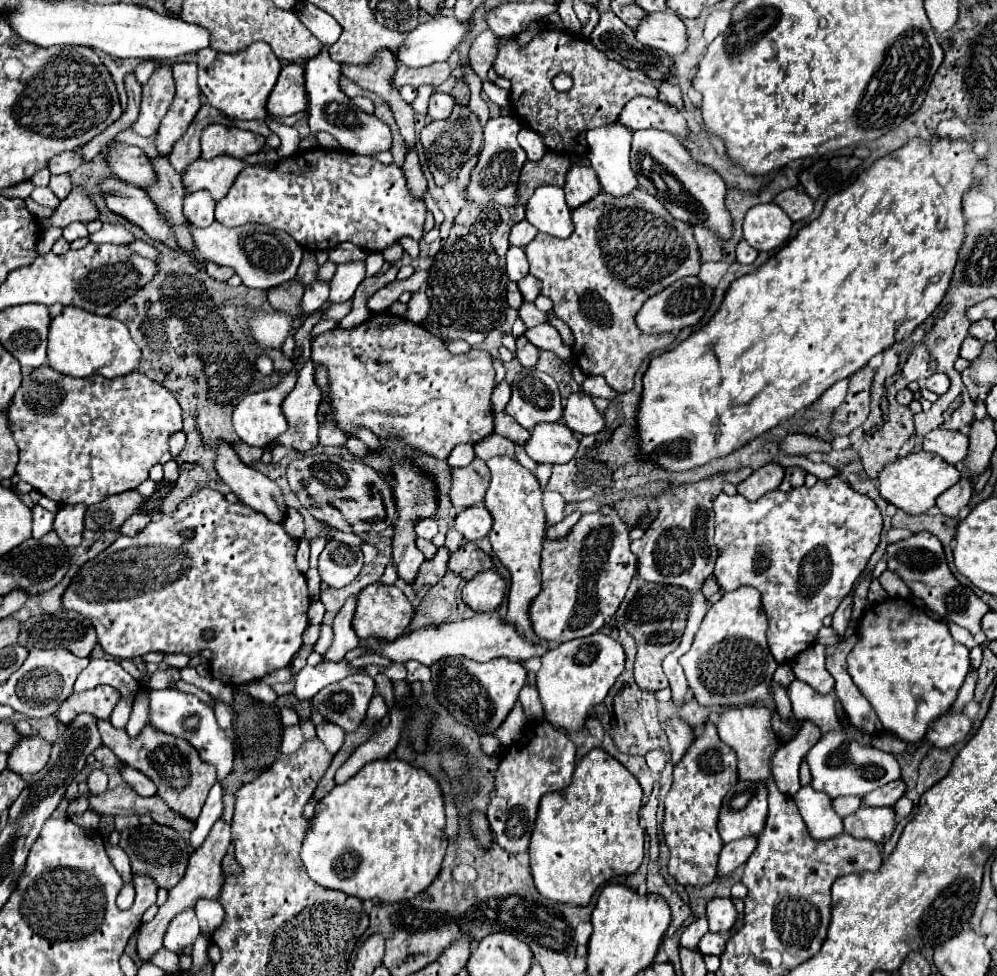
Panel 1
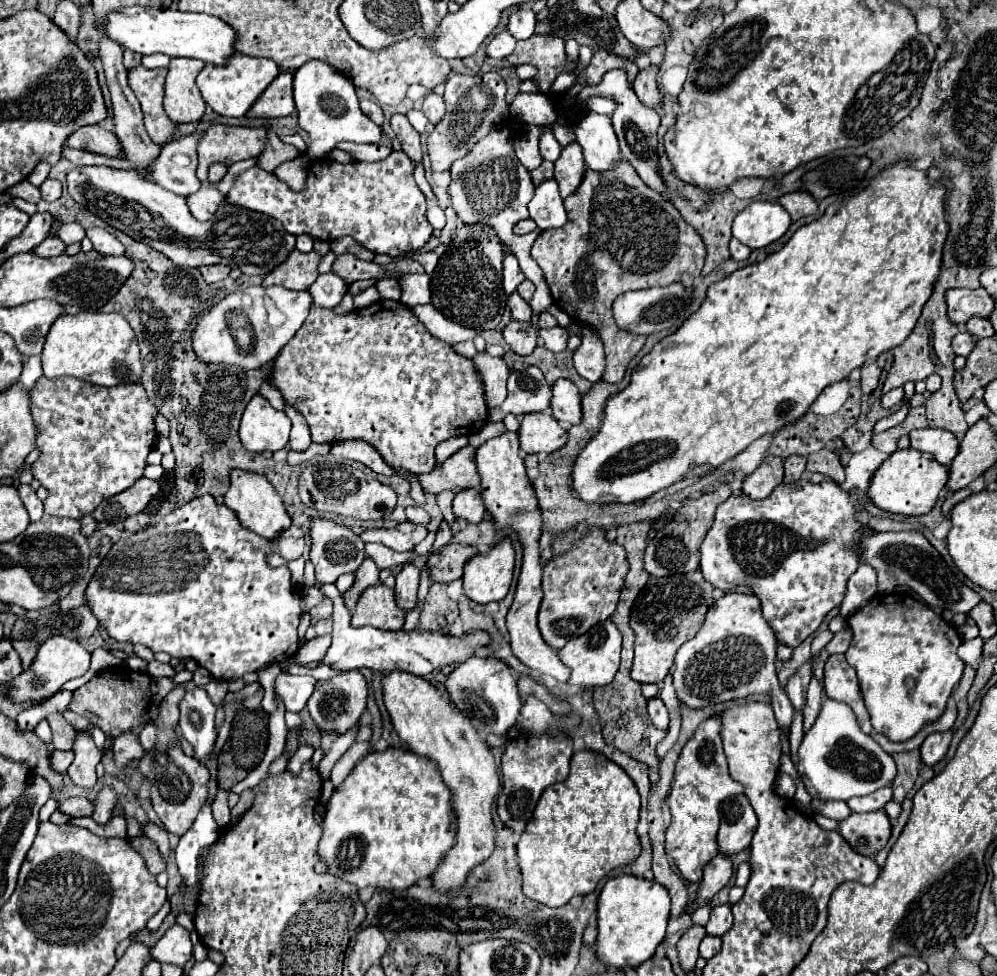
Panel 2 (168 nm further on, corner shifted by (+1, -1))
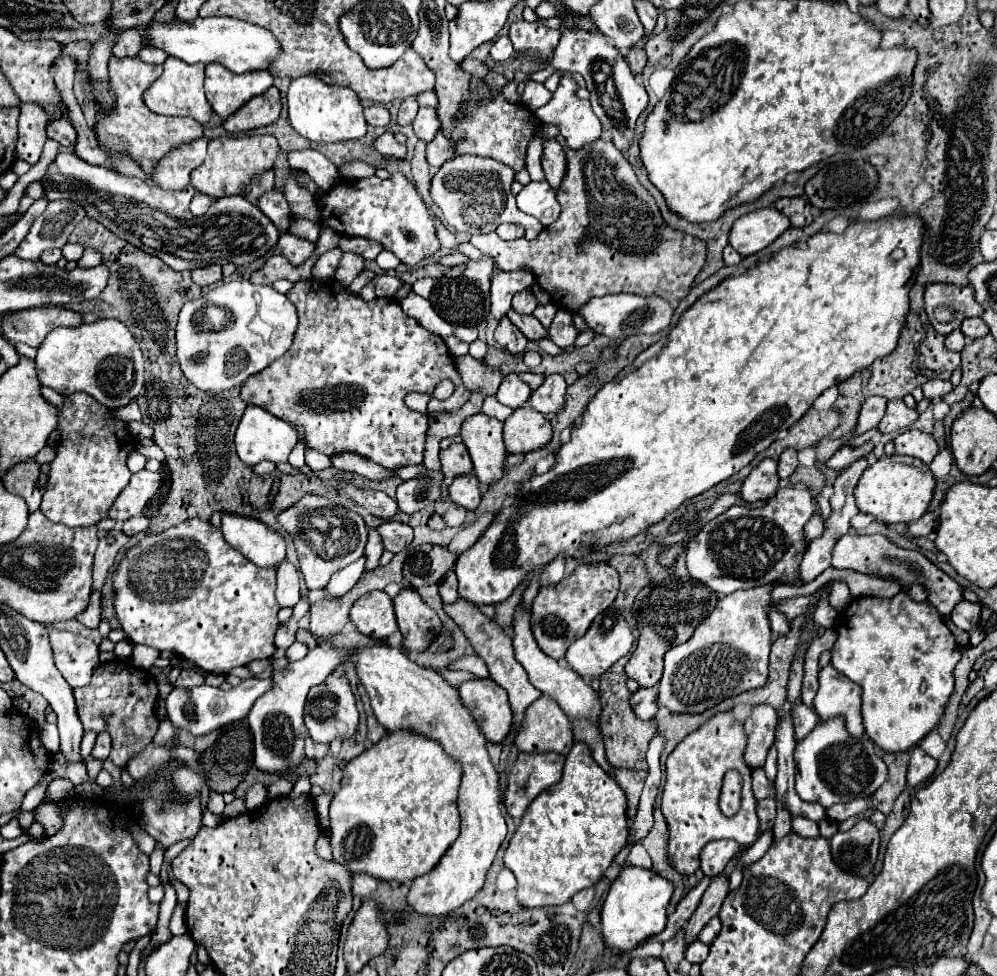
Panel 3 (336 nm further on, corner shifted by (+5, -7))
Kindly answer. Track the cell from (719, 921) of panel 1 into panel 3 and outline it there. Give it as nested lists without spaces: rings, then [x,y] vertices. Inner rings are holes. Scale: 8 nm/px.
[[[716,916],[716,918],[712,918],[712,920],[710,920],[702,930],[700,930],[698,940],[704,942],[704,944],[712,944],[712,940],[714,940],[716,934],[720,932],[720,928],[722,928],[722,924],[720,924],[720,918]]]

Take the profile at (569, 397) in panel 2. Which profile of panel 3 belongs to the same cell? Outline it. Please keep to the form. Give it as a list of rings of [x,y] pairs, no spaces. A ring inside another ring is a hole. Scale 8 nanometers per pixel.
[[[560,374],[546,376],[544,384],[532,392],[528,404],[530,408],[542,412],[544,416],[554,416],[564,408],[564,398],[566,398],[566,382]]]

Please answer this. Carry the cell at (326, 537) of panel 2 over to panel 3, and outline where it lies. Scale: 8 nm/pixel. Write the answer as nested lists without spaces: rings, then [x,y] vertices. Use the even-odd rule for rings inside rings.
[[[304,494],[292,508],[276,514],[276,520],[284,526],[284,530],[292,536],[296,554],[300,560],[300,572],[308,590],[324,588],[330,582],[330,576],[344,566],[352,564],[364,554],[366,546],[366,524],[358,512],[336,504],[328,496]]]

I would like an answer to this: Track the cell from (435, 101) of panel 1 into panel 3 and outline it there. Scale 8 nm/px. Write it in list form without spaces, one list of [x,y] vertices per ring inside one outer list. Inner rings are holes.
[[[420,108],[414,122],[412,122],[412,128],[420,140],[430,142],[436,136],[436,132],[440,130],[440,120],[438,120],[436,110],[434,108]]]

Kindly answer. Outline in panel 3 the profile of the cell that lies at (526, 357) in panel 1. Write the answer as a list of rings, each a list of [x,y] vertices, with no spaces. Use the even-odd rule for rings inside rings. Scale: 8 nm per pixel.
[[[506,316],[498,322],[494,336],[496,336],[496,342],[512,354],[520,354],[526,350],[526,342],[528,342],[526,336]]]

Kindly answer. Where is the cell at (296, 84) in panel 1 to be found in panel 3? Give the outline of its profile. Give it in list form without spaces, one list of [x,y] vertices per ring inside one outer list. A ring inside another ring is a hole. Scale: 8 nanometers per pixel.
[[[268,88],[264,96],[252,98],[240,112],[234,112],[228,120],[224,120],[224,130],[234,134],[234,132],[248,132],[254,128],[268,126],[278,120],[280,114],[280,92],[278,88]]]

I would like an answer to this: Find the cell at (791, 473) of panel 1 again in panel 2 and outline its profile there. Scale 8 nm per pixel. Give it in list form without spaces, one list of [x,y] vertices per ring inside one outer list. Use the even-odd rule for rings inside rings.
[[[790,456],[784,460],[784,484],[794,484],[804,476],[806,470],[806,458],[804,456]]]

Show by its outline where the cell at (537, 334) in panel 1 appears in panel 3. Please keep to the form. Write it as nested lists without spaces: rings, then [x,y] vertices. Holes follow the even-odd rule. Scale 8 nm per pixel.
[[[558,310],[552,324],[550,324],[550,340],[560,348],[566,348],[576,342],[576,326],[572,324],[572,314],[568,310]]]

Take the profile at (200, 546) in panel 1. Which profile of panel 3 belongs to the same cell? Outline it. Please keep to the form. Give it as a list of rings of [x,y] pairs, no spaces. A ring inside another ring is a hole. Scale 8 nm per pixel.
[[[192,518],[156,536],[142,538],[126,552],[114,572],[114,590],[120,626],[134,644],[172,650],[206,672],[224,674],[236,666],[246,666],[252,660],[272,658],[276,652],[274,634],[280,624],[276,618],[280,606],[274,598],[276,570],[256,568],[238,550],[226,544],[222,532],[210,522]]]

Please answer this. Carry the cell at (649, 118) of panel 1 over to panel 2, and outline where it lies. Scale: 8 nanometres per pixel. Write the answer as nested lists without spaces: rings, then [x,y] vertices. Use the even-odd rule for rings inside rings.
[[[654,66],[640,70],[634,82],[634,92],[640,98],[640,102],[644,102],[646,106],[652,106],[654,110],[660,110],[660,102],[664,102],[664,94],[658,90],[656,76],[658,76],[658,68]]]

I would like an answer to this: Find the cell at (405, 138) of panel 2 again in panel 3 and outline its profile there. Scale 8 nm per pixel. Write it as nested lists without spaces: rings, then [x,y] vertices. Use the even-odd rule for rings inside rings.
[[[408,96],[408,100],[404,100],[404,102],[400,104],[400,110],[398,110],[398,118],[396,118],[396,122],[398,122],[400,126],[408,126],[408,124],[414,120],[416,112],[418,112],[416,96]]]

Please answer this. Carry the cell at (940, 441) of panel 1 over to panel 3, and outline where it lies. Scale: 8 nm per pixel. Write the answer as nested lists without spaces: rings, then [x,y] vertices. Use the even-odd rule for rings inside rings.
[[[906,430],[894,440],[896,452],[904,456],[920,458],[924,464],[930,464],[938,454],[938,444],[932,434],[924,434],[920,430]]]

